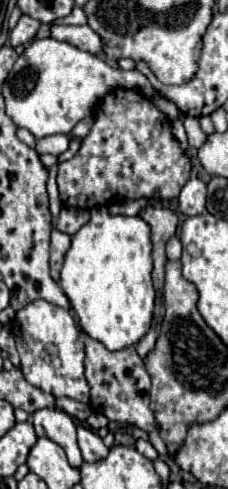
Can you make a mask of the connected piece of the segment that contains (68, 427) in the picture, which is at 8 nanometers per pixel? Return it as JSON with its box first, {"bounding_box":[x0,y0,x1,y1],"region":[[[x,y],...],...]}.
{"bounding_box":[31,408,83,468],"region":[[[39,408],[31,414],[31,422],[35,426],[37,436],[45,436],[57,442],[65,450],[71,466],[77,466],[77,468],[81,466],[83,458],[77,446],[77,434],[75,434],[77,426],[69,414],[57,408]]]}

